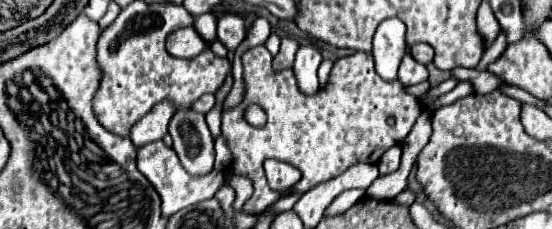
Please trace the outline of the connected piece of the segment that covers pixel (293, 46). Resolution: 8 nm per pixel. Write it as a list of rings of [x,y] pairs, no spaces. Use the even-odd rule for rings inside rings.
[[[282,37],[280,51],[278,51],[276,59],[274,59],[274,69],[288,69],[288,67],[292,67],[296,51],[298,51],[298,43],[292,37]]]

